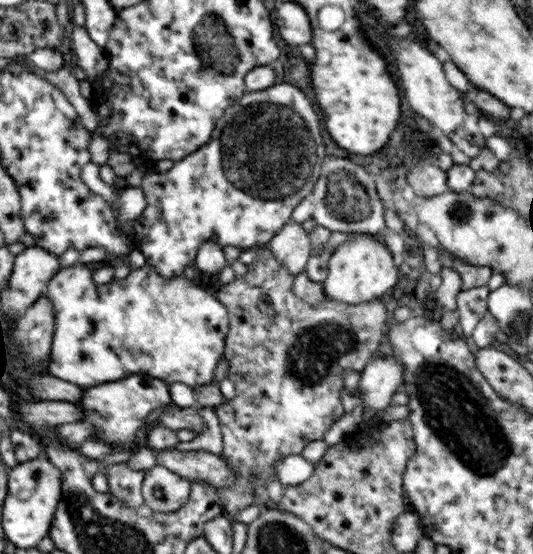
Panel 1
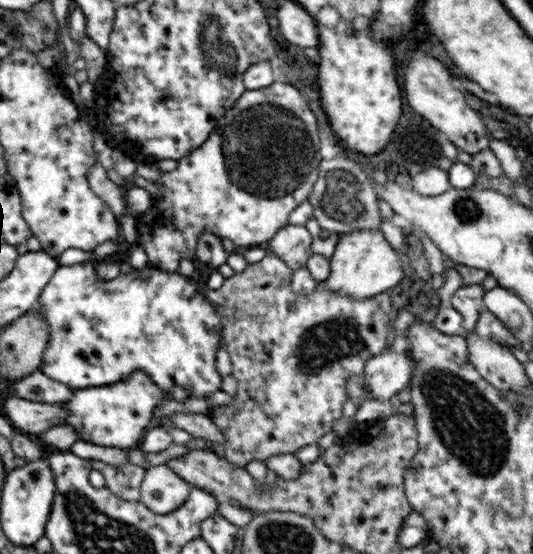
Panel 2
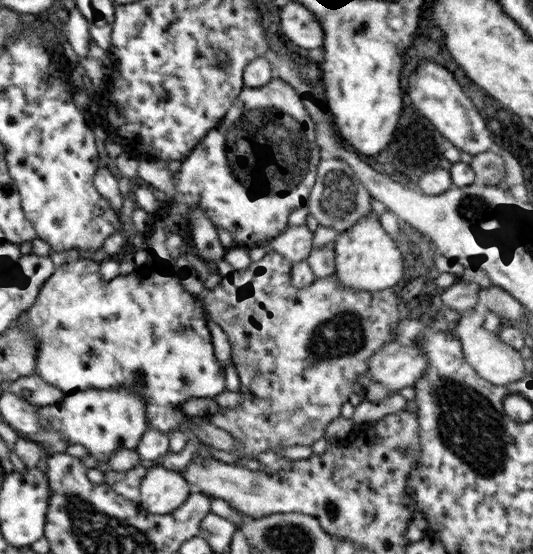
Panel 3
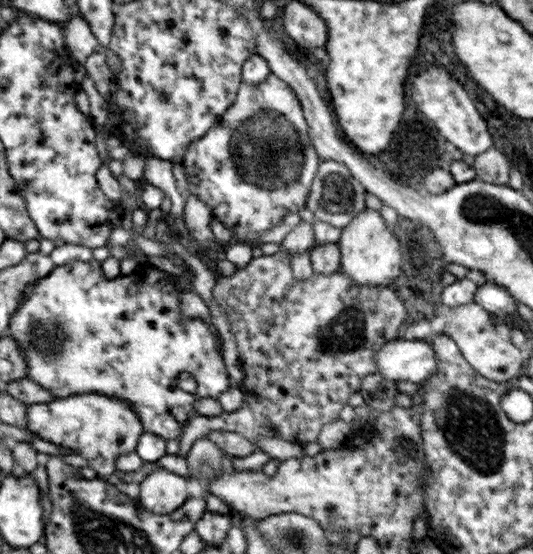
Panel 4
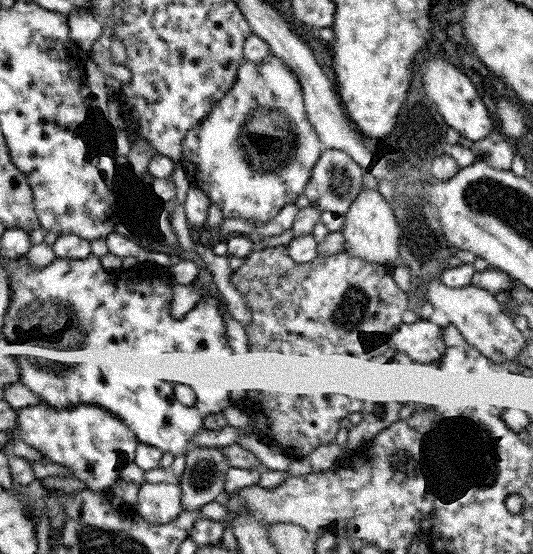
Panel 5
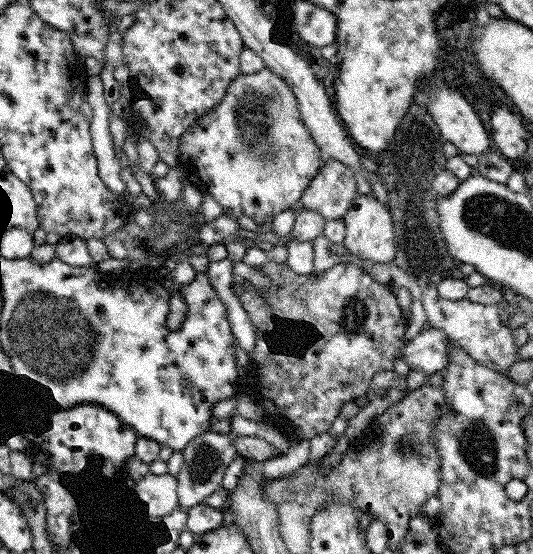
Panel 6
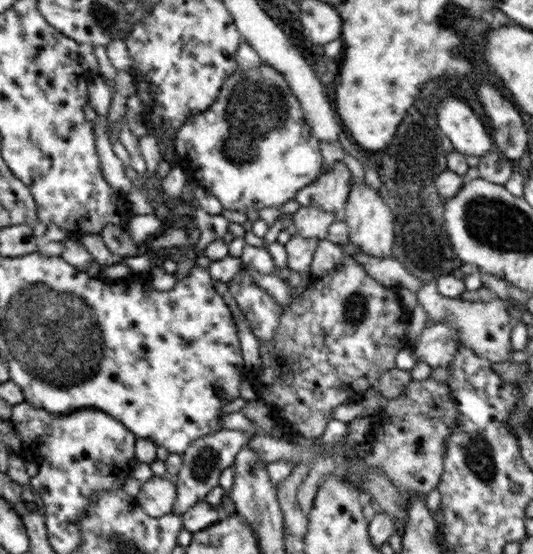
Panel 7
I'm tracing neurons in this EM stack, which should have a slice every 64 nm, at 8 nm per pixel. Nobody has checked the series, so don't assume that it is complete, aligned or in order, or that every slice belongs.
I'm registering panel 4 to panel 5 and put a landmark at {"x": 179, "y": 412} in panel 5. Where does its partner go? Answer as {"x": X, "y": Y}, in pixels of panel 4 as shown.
{"x": 181, "y": 400}

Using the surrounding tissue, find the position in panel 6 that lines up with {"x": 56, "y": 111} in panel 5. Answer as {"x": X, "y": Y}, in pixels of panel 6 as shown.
{"x": 55, "y": 122}

